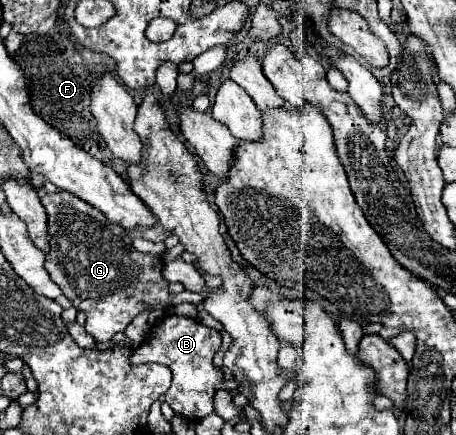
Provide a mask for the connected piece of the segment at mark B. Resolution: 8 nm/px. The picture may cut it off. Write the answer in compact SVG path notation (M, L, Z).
M176 313L162 317L144 343L132 355L132 363L164 363L172 369L172 385L166 391L166 403L176 415L184 419L202 419L214 411L214 393L224 381L224 373L212 363L214 353L220 349L220 331L202 325L198 319L180 317Z

